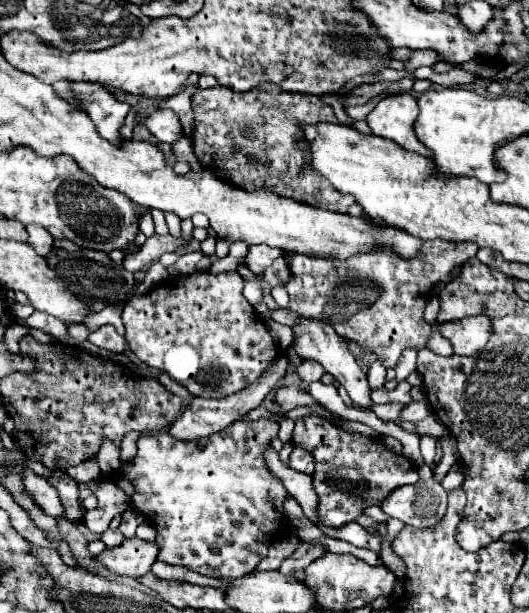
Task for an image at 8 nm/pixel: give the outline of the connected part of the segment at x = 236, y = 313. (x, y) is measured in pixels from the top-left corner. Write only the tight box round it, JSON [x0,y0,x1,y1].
[122,272,278,400]

